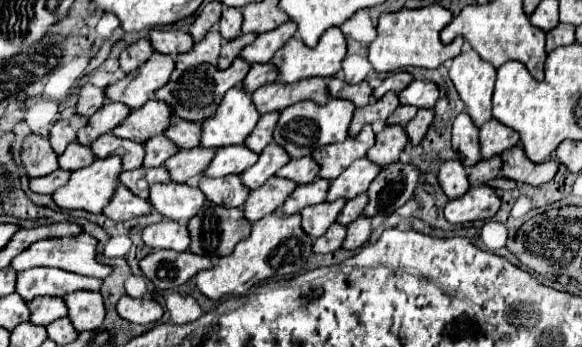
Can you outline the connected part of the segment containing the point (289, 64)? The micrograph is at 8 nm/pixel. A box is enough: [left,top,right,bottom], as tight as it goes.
[271,28,347,84]

